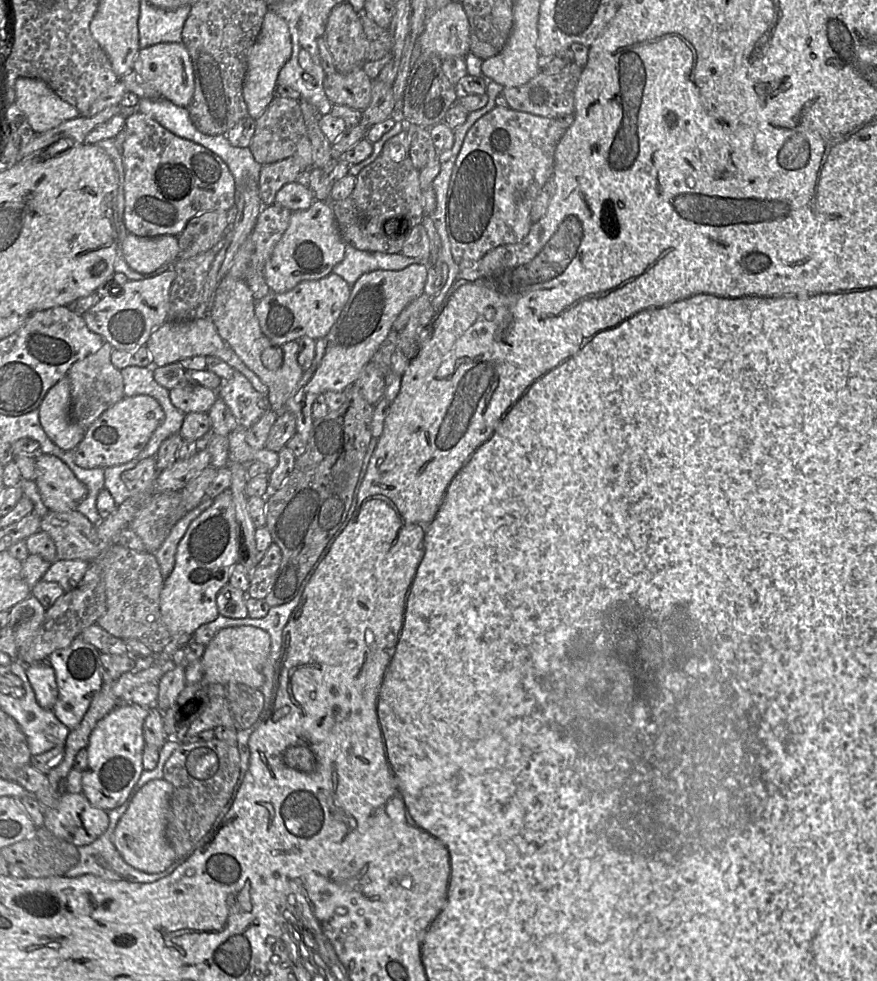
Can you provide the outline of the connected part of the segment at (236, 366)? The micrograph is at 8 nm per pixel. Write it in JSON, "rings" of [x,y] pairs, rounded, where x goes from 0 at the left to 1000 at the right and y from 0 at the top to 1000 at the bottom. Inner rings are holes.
{"rings":[[[237,323],[205,328],[189,327],[172,339],[165,353],[174,363],[176,374],[202,370],[205,367],[220,363],[249,364],[259,369],[268,378],[277,381],[284,387],[291,398],[304,403],[304,394],[254,348],[249,340],[244,329]]]}

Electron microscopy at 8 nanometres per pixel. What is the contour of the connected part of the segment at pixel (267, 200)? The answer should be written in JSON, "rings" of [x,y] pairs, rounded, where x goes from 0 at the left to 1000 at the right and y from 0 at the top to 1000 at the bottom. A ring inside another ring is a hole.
{"rings":[[[334,160],[299,169],[294,188],[299,212],[311,209],[316,196],[324,189],[336,186],[345,173],[342,164]]]}

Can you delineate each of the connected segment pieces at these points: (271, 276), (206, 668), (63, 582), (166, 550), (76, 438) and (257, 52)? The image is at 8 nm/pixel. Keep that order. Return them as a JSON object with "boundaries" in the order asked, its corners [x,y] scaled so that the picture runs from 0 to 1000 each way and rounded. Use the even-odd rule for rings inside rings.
{"boundaries":[[[[359,204],[351,213],[333,216],[327,233],[301,271],[302,287],[309,298],[324,299],[342,287],[369,282],[391,264],[395,250],[376,205]]],[[[270,638],[250,642],[235,656],[234,664],[228,671],[231,692],[238,696],[254,698],[276,696],[295,702],[301,695],[300,680],[309,662],[307,646],[293,639]]],[[[64,571],[60,573],[48,591],[65,594],[75,602],[87,599],[94,592],[98,582],[107,572],[99,571]]],[[[234,508],[223,518],[212,523],[198,534],[182,559],[174,564],[187,589],[198,580],[202,557],[216,535],[242,514],[243,509]]],[[[73,384],[57,396],[43,416],[49,438],[72,459],[83,459],[95,449],[99,437],[83,427],[81,414],[80,390]]],[[[306,10],[300,20],[298,32],[284,52],[282,73],[277,86],[277,100],[283,117],[295,120],[314,99],[318,73],[333,56],[333,43],[327,22],[314,12]]]]}

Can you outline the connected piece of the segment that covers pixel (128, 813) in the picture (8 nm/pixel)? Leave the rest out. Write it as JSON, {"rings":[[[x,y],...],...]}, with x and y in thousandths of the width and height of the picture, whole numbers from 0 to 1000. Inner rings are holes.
{"rings":[[[177,794],[163,800],[148,815],[128,850],[128,858],[139,875],[152,885],[174,891],[188,888],[201,877],[201,870],[189,854],[193,836],[193,815],[196,800]]]}

